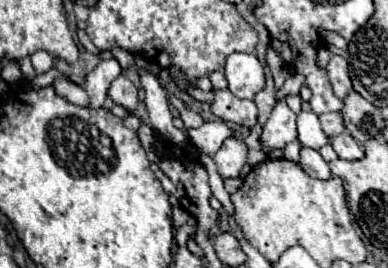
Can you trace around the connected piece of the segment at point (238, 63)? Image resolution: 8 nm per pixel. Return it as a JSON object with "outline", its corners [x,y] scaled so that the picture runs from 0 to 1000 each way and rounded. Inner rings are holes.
{"outline":[[[601,198],[585,213],[575,265],[595,347],[616,369],[652,369],[683,317],[678,243],[657,205]]]}

